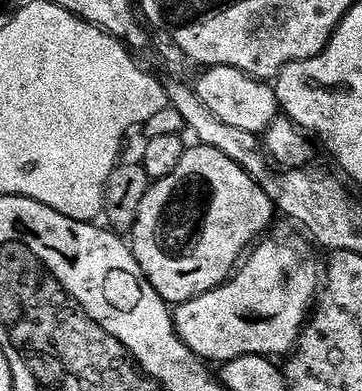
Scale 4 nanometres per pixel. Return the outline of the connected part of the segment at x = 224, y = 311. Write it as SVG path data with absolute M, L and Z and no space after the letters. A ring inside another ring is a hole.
M262 236L220 285L172 306L173 330L198 359L224 363L235 359L235 355L285 355L296 345L301 327L315 304L315 294L319 289L319 261L317 265L317 257L309 250L308 240L305 242L297 237L269 236Z

